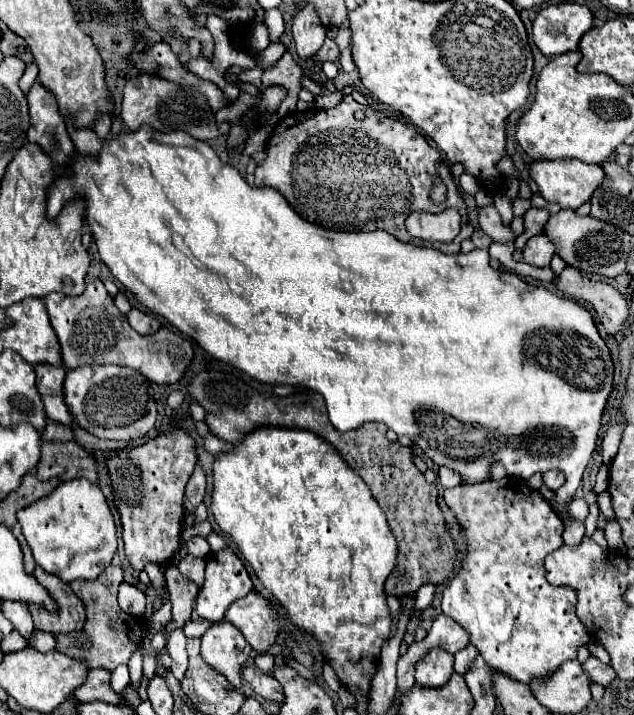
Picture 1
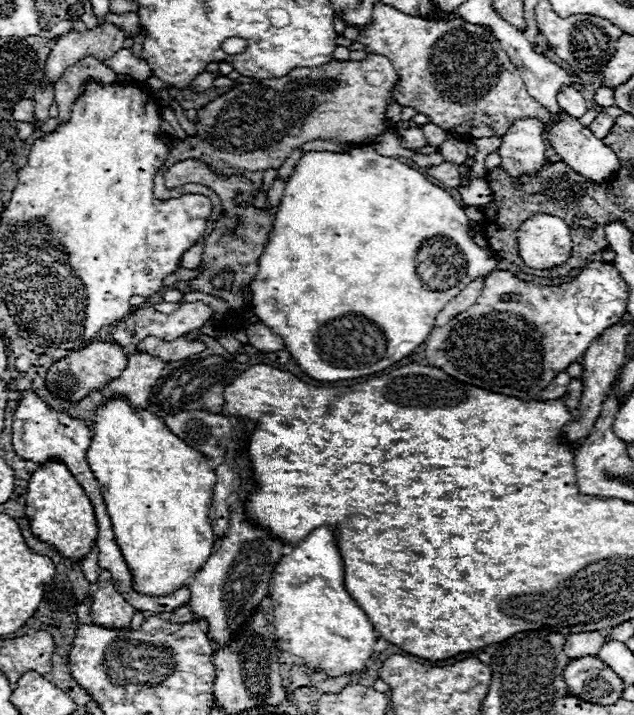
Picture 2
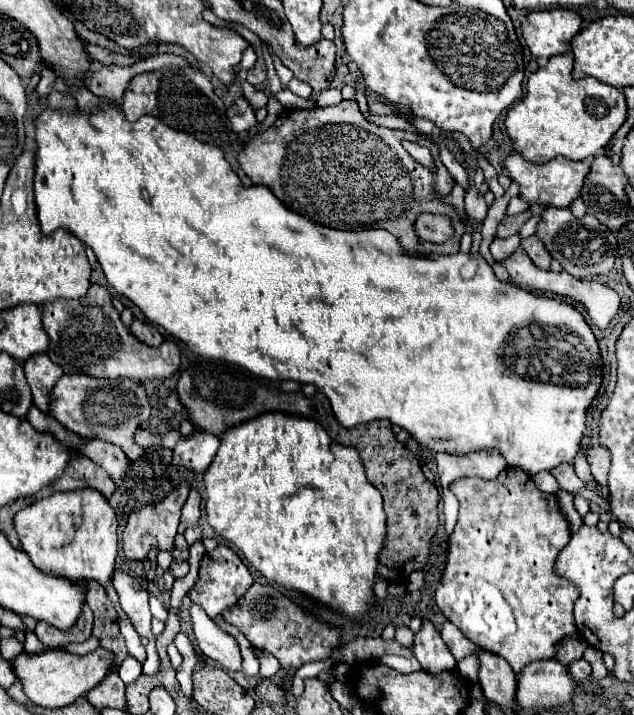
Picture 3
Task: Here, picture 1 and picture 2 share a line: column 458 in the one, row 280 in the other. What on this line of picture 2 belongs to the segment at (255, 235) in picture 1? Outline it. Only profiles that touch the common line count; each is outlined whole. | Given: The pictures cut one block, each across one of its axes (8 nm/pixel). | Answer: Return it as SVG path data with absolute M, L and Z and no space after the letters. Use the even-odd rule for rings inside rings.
M370 146L354 148L352 152L326 152L326 150L324 152L318 152L318 150L306 152L300 158L300 162L296 164L292 176L288 178L284 196L274 214L274 230L272 230L268 248L264 250L264 256L260 256L260 270L258 270L256 278L252 280L252 302L250 302L252 310L260 322L268 324L274 332L280 332L280 336L284 336L286 350L292 354L292 358L298 362L298 366L314 380L334 382L334 380L360 378L360 376L380 372L380 370L392 366L394 362L406 358L416 346L420 346L428 338L430 330L434 328L436 314L446 306L448 300L458 296L458 292L464 290L472 280L484 278L496 270L500 258L490 248L480 248L470 238L468 222L480 220L474 214L476 214L474 210L462 210L458 206L458 202L446 190L442 190L440 186L426 180L418 170L402 164L398 158L378 154ZM440 232L444 232L444 238L438 236ZM424 236L436 236L436 238L426 240L420 248L420 240L424 240ZM446 236L452 236L452 240Z

